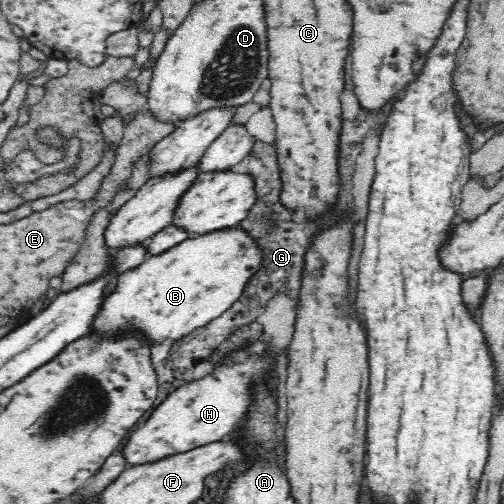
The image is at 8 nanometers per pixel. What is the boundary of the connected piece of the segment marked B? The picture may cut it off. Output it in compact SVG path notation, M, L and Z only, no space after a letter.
M228 228L229 231L225 233L220 233L221 230L214 230L210 234L202 234L202 236L191 236L180 242L178 246L166 250L158 256L150 256L144 262L141 262L140 265L134 267L133 269L125 270L124 273L120 273L117 277L118 282L116 288L112 291L106 298L103 298L102 304L98 312L94 315L93 321L89 326L89 334L97 334L97 336L106 336L106 338L124 338L124 336L138 336L140 340L146 340L150 342L149 346L156 346L156 344L164 344L166 340L168 342L178 342L178 340L192 334L194 330L202 326L206 326L206 323L213 321L214 318L218 318L225 310L228 310L230 306L233 305L234 300L240 297L242 290L245 288L246 282L249 281L249 278L259 269L259 262L261 261L261 254L258 250L258 247L255 245L255 242L252 242L252 239L244 230L239 228Z

